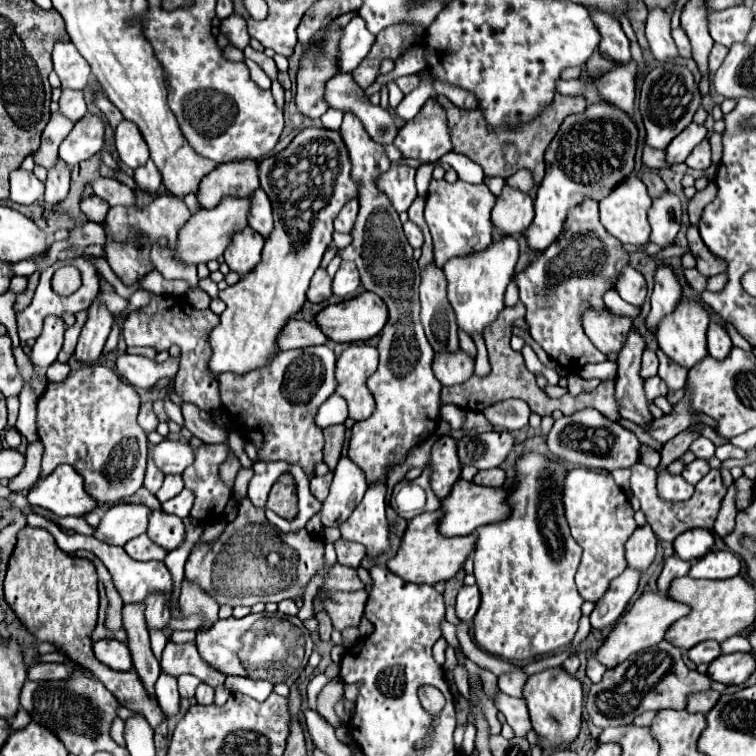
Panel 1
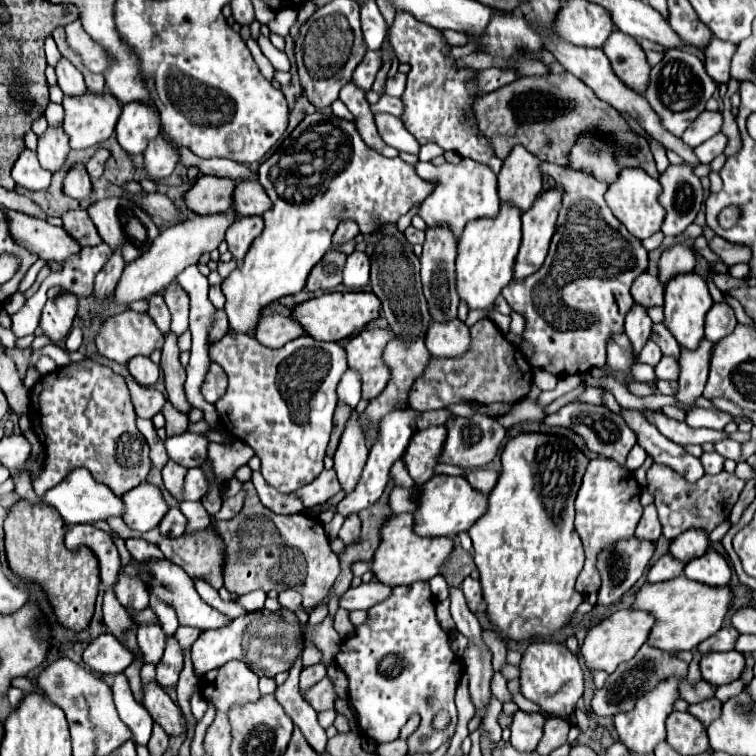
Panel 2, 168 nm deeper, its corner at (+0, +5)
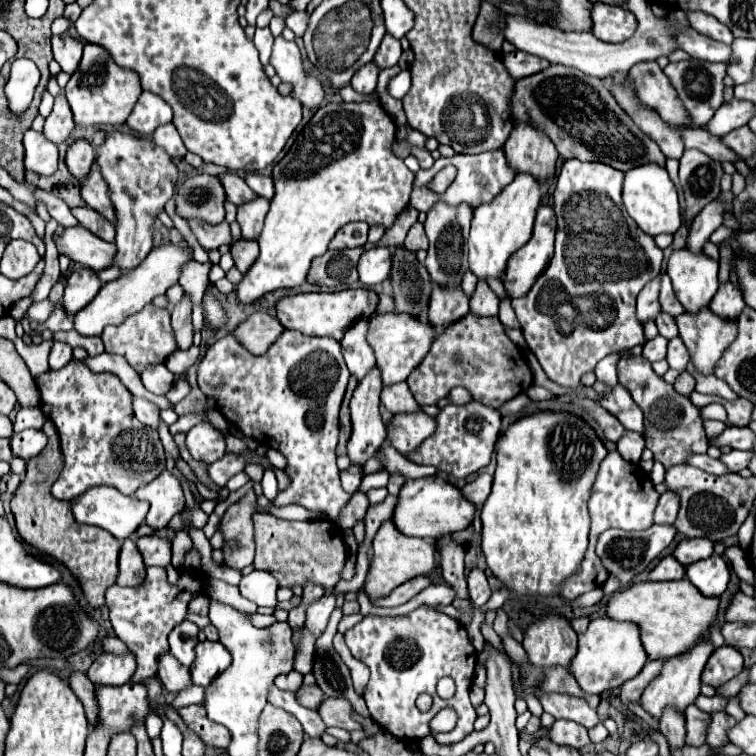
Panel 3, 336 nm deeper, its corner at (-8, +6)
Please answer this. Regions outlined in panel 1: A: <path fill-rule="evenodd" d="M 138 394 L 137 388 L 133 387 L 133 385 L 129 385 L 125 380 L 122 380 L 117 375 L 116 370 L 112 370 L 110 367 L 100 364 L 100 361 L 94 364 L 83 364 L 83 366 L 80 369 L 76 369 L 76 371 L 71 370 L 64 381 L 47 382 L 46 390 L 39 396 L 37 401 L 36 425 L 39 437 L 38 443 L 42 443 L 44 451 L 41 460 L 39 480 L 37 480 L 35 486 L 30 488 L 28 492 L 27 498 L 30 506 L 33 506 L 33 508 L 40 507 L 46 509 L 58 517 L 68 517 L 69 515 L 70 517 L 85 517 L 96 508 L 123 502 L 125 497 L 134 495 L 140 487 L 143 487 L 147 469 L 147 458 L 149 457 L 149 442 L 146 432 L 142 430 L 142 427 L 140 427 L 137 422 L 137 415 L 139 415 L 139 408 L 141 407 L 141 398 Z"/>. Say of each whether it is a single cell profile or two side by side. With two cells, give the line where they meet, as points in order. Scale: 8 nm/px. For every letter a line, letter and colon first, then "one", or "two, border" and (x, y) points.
A: two, border (39, 480), (52, 472), (60, 464), (69, 464), (83, 479), (84, 488), (101, 506)

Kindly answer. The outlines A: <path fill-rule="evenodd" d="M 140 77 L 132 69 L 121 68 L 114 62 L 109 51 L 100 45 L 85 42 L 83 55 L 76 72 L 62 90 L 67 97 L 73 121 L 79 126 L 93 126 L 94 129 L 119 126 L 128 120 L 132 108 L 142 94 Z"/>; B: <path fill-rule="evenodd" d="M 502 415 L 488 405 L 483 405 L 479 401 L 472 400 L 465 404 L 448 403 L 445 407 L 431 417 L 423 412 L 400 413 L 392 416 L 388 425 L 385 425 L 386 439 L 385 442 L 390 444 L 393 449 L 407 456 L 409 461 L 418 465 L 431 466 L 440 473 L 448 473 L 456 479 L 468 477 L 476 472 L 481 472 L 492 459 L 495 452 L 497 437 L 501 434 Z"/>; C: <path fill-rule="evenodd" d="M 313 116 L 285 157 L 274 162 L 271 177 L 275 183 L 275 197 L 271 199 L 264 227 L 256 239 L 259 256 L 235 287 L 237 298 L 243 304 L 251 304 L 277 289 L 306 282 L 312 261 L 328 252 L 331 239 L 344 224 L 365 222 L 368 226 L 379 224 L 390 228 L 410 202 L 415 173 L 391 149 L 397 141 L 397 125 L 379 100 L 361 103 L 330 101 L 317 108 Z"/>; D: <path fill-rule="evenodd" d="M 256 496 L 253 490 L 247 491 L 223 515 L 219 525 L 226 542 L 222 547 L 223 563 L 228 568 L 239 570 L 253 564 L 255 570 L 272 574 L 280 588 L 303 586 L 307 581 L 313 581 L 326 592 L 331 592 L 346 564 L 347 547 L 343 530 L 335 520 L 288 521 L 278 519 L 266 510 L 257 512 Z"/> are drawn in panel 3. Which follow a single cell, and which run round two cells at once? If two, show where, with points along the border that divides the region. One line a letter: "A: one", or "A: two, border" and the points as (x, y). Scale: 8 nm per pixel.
A: one
B: two, border (433, 418), (435, 421), (434, 431), (407, 455)
C: one
D: two, border (256, 511), (252, 516), (254, 529), (253, 563)

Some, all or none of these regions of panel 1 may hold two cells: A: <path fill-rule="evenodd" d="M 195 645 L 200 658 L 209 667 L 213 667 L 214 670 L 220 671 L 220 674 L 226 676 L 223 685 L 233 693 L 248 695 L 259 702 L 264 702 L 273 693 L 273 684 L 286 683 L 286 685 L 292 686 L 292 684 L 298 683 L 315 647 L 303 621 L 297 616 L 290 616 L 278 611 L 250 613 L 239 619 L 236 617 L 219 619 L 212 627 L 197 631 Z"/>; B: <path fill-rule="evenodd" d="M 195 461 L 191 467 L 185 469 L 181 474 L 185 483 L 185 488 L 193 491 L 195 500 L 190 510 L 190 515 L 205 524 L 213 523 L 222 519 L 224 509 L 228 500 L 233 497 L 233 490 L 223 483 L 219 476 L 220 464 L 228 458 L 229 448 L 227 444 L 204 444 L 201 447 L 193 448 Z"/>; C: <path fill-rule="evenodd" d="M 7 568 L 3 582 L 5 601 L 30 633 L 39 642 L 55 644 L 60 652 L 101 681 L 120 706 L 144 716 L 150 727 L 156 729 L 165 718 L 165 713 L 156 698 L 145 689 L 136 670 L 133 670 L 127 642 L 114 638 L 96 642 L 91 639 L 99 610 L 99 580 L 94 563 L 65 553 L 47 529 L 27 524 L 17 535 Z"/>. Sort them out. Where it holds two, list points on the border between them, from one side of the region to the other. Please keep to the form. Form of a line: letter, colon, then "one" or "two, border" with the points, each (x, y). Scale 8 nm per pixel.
A: two, border (226, 676), (239, 675), (241, 677), (265, 679), (273, 683)
B: one
C: two, border (93, 642), (93, 654), (103, 664), (114, 670), (132, 670)

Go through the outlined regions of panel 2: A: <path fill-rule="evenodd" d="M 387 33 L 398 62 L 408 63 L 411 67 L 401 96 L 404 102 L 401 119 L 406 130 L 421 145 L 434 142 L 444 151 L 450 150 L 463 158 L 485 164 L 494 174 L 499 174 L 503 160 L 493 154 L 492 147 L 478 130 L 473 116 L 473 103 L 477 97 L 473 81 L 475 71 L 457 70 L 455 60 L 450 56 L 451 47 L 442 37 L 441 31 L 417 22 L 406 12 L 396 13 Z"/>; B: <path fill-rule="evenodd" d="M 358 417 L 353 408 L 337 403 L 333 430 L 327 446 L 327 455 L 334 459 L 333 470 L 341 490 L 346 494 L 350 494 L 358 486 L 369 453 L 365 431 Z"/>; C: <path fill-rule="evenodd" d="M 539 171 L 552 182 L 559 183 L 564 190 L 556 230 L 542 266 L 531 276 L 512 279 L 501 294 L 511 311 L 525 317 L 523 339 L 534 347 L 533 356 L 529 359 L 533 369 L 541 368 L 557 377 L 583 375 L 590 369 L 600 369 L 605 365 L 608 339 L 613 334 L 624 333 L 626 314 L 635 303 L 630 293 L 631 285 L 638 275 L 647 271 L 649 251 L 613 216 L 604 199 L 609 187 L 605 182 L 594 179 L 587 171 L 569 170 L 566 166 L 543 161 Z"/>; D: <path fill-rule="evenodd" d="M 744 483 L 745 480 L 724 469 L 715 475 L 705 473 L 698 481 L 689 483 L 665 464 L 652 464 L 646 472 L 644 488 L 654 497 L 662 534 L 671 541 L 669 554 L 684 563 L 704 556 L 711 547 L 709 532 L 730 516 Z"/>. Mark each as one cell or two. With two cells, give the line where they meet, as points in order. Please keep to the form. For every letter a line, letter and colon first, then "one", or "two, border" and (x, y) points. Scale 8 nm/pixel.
A: one
B: two, border (353, 410), (341, 433), (333, 456)
C: one
D: two, border (708, 533), (702, 528), (691, 528), (683, 531), (671, 541)

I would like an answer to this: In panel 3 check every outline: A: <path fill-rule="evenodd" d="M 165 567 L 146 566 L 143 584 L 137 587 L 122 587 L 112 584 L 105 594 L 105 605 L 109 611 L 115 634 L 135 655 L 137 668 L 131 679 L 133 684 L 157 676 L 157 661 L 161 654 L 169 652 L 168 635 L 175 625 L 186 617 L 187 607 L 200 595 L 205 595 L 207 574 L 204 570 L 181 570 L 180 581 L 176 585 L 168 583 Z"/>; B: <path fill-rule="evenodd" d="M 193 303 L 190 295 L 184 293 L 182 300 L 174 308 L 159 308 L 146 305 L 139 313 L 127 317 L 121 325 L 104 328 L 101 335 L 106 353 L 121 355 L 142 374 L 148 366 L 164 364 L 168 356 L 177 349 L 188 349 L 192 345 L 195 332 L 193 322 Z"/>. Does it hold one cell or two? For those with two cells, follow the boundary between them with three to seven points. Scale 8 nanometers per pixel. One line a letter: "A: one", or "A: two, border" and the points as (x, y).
A: one
B: two, border (170, 309), (170, 324), (177, 348)

